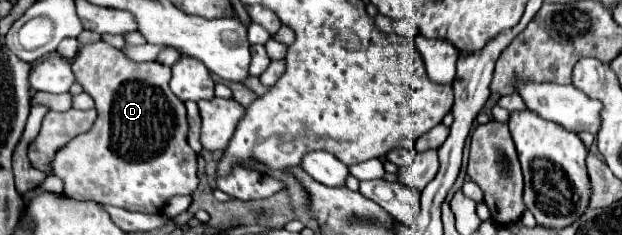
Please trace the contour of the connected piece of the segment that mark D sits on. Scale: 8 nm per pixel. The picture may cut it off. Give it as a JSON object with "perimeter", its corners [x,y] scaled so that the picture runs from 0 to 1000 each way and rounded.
{"perimeter":[[[151,174],[125,209],[122,243],[116,251],[116,302],[125,319],[125,353],[135,362],[135,387],[151,413],[158,506],[141,566],[125,574],[103,617],[80,694],[84,745],[103,770],[103,813],[125,847],[151,847],[167,872],[225,906],[260,906],[264,872],[280,830],[309,830],[309,813],[318,796],[318,685],[315,651],[299,600],[299,455],[289,421],[283,421],[283,404],[277,404],[270,370],[273,285],[254,260],[212,260],[199,234],[199,217],[183,209],[170,174]]]}

